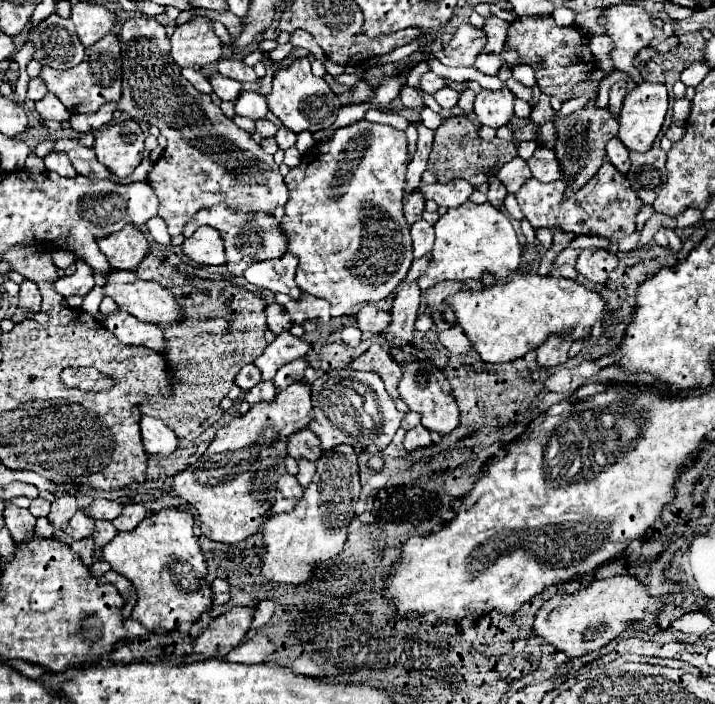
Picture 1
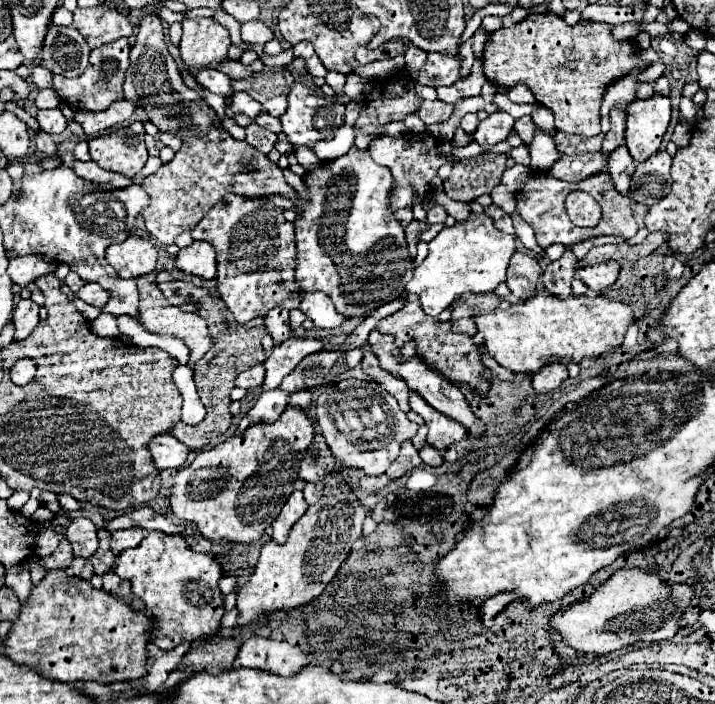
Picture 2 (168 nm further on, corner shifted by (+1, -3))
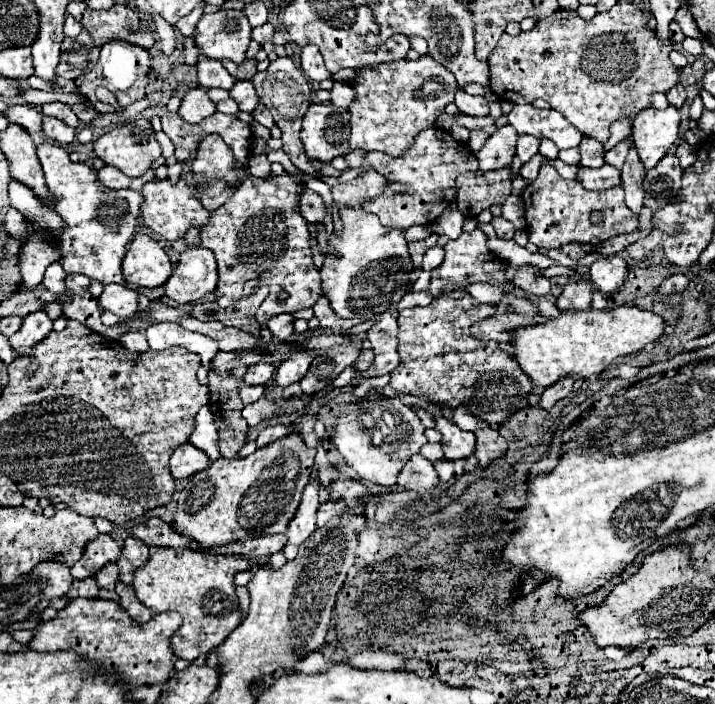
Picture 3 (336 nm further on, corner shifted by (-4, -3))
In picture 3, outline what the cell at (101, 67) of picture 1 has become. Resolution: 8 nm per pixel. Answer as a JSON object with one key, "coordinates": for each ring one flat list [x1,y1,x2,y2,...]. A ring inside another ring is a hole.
{"coordinates":[[105,43,105,47,101,47,101,59,97,61,97,65,93,67,91,73,77,79,77,85,81,87,81,93,91,101,91,105,99,113,113,113,115,107,101,103,95,97,95,89,97,87,107,87,117,97,117,105,127,107,127,105,145,97,145,87,149,83,149,79,147,79,149,71,151,71,151,57,145,49,133,47,131,43]]}

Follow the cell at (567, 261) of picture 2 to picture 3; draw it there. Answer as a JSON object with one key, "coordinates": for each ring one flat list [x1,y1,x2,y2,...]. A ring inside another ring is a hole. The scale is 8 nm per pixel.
{"coordinates":[[571,275,563,293,557,299,557,309,561,311,589,311,591,309,591,281,583,275]]}

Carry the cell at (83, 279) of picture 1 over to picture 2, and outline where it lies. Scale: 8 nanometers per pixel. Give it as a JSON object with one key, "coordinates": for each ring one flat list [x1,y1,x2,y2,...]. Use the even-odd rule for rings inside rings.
{"coordinates":[[84,283,78,291,78,297,94,307,104,307,104,303,108,301,108,293,98,283]]}

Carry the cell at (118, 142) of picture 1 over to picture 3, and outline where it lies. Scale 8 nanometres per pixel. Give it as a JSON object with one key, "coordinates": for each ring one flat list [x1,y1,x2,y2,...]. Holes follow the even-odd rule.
{"coordinates":[[139,119,139,121,131,121,125,125,115,125,111,127,105,135,101,135,95,141,95,155,105,163,105,165,113,165,119,171,123,171,129,177,139,177,143,175,151,163,161,155,161,145,155,139,155,131,151,127,151,121,147,119]]}

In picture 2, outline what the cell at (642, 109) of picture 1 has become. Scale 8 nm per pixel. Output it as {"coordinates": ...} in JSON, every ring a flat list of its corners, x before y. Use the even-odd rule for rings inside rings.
{"coordinates":[[664,95,634,99,626,113,626,147,636,163,646,161,658,151,670,123,670,99]]}

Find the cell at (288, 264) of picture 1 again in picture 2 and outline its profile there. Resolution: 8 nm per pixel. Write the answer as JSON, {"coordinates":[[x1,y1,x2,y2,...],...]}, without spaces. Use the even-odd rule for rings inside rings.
{"coordinates":[[302,293,300,295,300,311,314,321,316,327,322,329,334,329,338,327,346,317,336,313,332,307,332,301,324,293]]}

